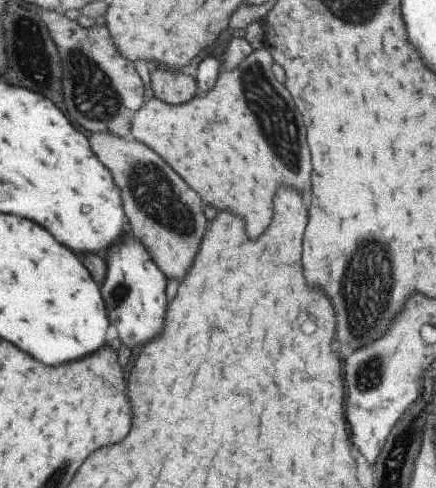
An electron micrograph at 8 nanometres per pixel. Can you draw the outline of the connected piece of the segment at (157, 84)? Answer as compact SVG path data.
M156 68L149 79L153 95L169 104L187 102L196 94L196 80L180 70Z

